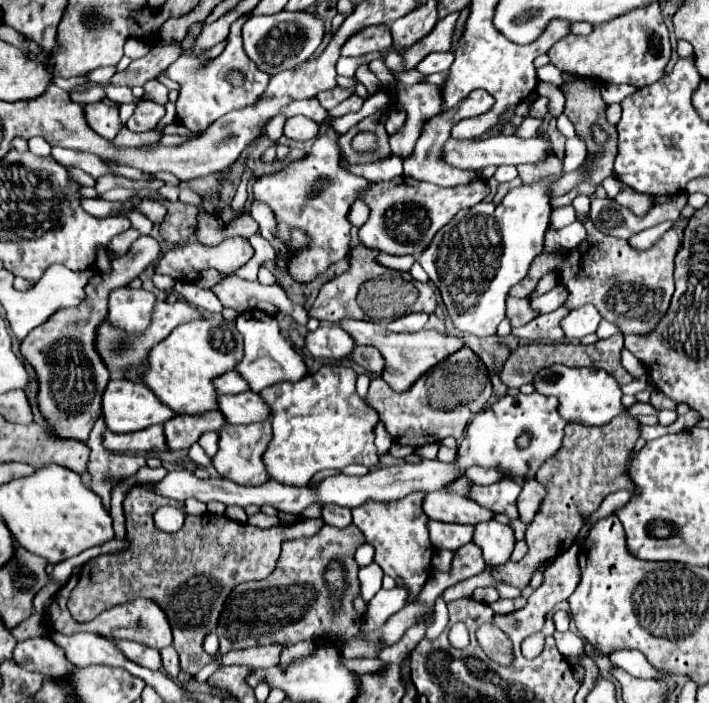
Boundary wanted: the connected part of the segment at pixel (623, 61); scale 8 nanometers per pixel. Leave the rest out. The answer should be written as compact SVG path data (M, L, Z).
M653 2L605 24L597 24L589 36L565 36L561 42L551 46L547 54L559 70L573 76L593 78L603 84L633 84L637 88L649 86L665 76L665 68L671 58L669 30L663 22L661 4Z

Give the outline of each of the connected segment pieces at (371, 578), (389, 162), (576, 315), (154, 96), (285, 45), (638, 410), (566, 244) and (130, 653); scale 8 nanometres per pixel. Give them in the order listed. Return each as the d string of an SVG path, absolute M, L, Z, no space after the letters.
M369 564L359 570L359 580L361 580L361 598L365 598L365 602L369 602L381 590L383 570L375 564Z
M389 154L389 158L369 162L369 164L347 164L343 162L343 168L351 174L369 178L369 182L379 182L379 180L389 180L395 176L403 174L403 160L397 154Z
M579 306L577 310L571 310L561 320L561 328L563 328L567 340L579 340L587 334L593 334L599 326L599 320L601 320L601 316L595 310L595 306Z
M149 80L145 82L145 98L151 98L153 102L159 102L161 106L167 104L167 88L163 84L159 84L157 80Z
M297 10L297 12L277 12L271 16L251 16L243 24L243 48L247 56L265 70L267 74L277 74L287 68L303 64L325 38L325 20L317 12Z
M637 402L637 404L629 406L627 414L633 416L633 418L639 418L639 416L643 416L643 414L657 414L657 410L655 410L651 404L641 404L641 402Z
M573 222L569 228L553 230L549 228L545 234L543 242L543 252L545 254L559 254L559 250L573 250L579 246L579 242L585 238L585 228L581 222Z
M113 640L113 644L115 644L117 648L121 648L121 652L125 652L125 656L127 656L131 662L139 664L139 666L151 670L159 670L162 666L162 661L159 660L159 656L155 656L155 650L149 648L149 646L141 646L141 644L129 642L129 640Z

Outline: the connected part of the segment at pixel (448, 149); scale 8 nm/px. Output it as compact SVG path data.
M493 136L493 138L485 138L485 140L473 140L473 142L465 142L465 140L457 140L457 138L449 138L445 142L445 150L443 150L443 162L449 162L449 166L453 168L461 168L461 170L469 170L469 172L479 172L485 166L503 166L503 164L535 164L539 160L545 158L549 150L549 142L533 136L529 140L523 138L515 138L515 136Z

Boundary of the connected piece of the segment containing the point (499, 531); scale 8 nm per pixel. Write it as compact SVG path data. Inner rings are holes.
M495 520L479 522L475 526L473 542L483 550L483 558L487 562L487 566L505 564L513 552L513 546L515 546L511 526L499 524Z

